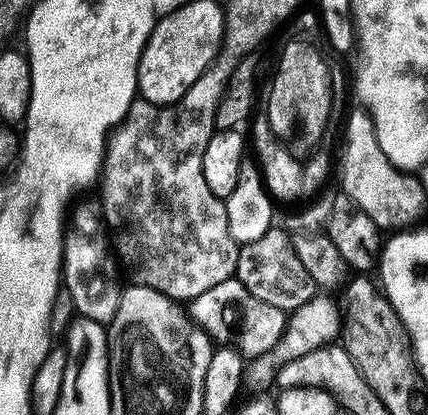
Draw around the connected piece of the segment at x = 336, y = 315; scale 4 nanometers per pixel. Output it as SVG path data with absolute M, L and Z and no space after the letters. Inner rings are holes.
M316 295L308 303L304 303L300 308L289 314L286 330L280 339L280 343L276 343L276 347L272 347L272 351L253 358L247 364L244 378L244 385L247 390L266 391L269 385L275 384L278 368L281 365L292 359L300 359L300 355L308 355L308 351L316 351L322 345L333 345L339 340L344 324L344 313L339 302L335 298L334 302L330 297L332 296Z

